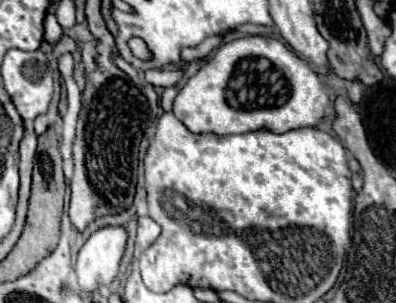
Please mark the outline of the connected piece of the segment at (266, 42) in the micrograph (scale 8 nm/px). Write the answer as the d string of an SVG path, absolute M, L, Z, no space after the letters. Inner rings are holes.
M238 37L234 41L224 43L216 57L212 57L200 71L186 81L186 85L178 91L174 99L174 115L178 121L186 125L192 133L216 133L216 135L230 135L230 133L250 133L266 129L270 133L286 133L292 129L314 127L328 107L330 99L324 91L324 85L306 61L302 61L288 45L272 37ZM228 101L240 101L240 109L228 105Z

